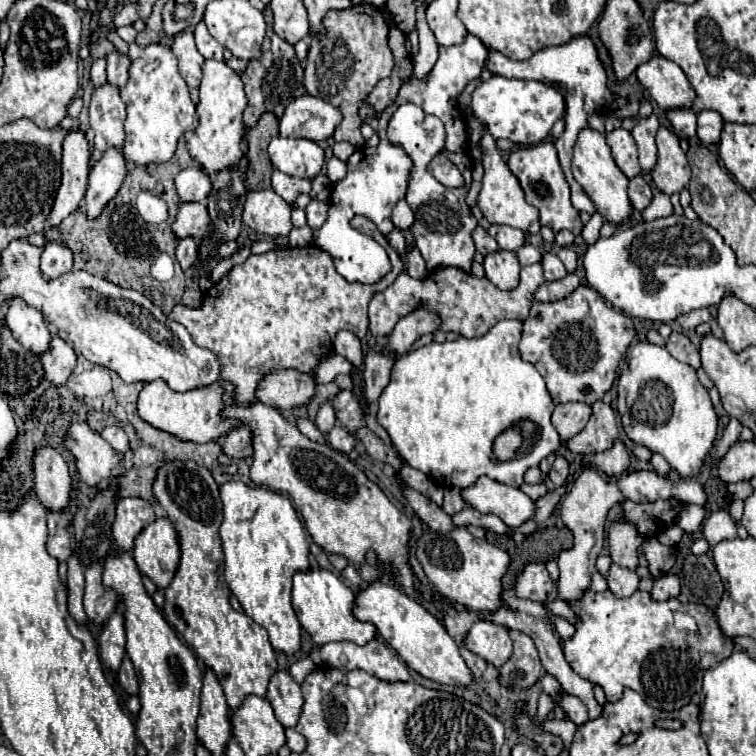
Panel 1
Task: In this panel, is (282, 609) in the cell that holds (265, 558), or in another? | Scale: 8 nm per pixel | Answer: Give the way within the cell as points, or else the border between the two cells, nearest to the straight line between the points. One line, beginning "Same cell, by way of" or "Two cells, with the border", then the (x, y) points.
Same cell, by way of (273, 574), (279, 604)

